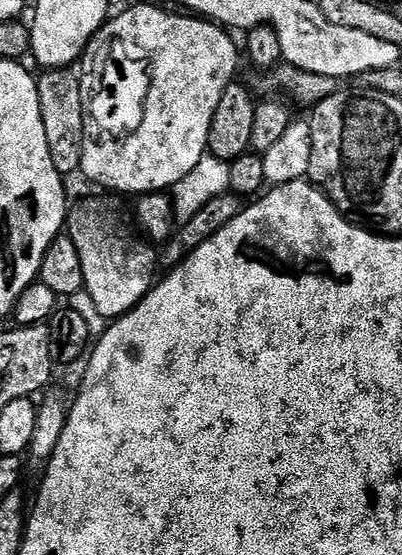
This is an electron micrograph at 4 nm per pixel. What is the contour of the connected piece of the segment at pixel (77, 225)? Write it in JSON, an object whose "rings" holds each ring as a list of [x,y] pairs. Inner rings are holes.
{"rings":[[[87,198],[70,207],[66,225],[67,236],[77,247],[81,258],[84,291],[95,303],[97,312],[106,320],[118,320],[147,295],[153,285],[158,257],[146,241],[141,242],[121,224],[114,204],[105,198]]]}

